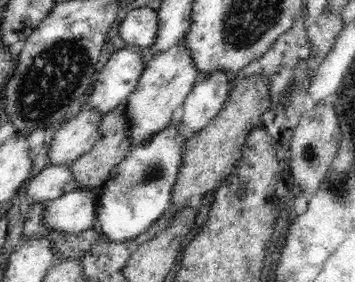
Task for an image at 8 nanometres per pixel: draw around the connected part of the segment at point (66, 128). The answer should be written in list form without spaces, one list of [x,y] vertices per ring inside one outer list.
[[[85,104],[87,109],[79,111],[74,118],[68,119],[49,137],[48,160],[54,166],[71,166],[77,158],[86,154],[98,138],[100,114],[93,106]]]

